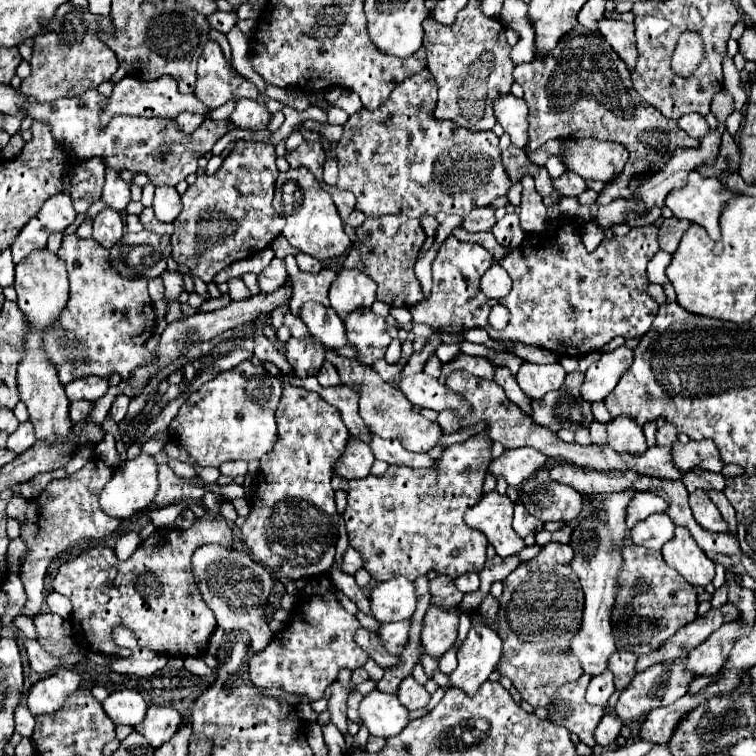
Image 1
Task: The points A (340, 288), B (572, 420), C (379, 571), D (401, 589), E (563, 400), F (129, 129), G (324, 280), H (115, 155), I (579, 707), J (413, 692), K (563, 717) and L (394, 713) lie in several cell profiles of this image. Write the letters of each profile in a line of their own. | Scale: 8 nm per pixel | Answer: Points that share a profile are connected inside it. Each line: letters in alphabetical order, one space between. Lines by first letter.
A
B E
C
D
F H
G
I K
J
L

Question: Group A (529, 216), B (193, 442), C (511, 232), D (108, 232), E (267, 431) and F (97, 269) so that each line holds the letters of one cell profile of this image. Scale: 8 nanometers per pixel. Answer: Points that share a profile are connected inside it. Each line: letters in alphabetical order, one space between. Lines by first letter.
A
B E
C
D
F

